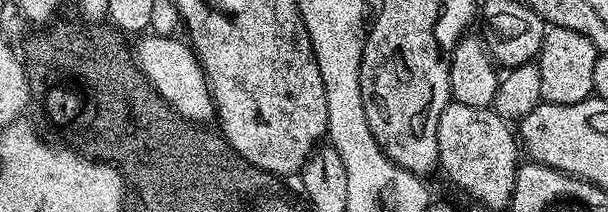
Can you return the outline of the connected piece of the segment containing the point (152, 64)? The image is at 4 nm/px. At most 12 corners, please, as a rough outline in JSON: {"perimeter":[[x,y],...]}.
{"perimeter":[[145,34],[134,58],[155,94],[193,125],[216,106],[183,38]]}

